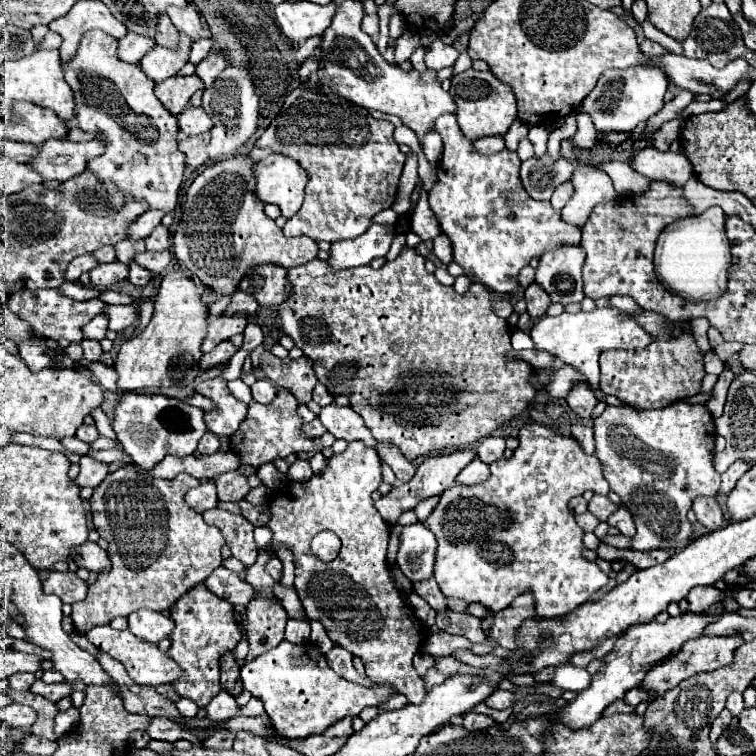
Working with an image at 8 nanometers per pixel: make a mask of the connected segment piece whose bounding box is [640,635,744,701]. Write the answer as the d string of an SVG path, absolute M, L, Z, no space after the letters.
M734 635L734 637L698 637L698 639L690 639L690 641L686 641L686 643L682 645L682 649L680 649L676 655L664 659L664 661L660 661L660 663L656 663L656 665L646 673L644 681L640 683L640 689L644 689L646 693L650 693L650 695L652 695L650 701L654 701L654 699L658 699L664 691L674 689L680 681L684 681L684 679L688 679L688 677L692 677L692 675L696 675L696 673L702 673L702 671L714 671L714 669L716 669L716 659L718 659L718 665L728 665L728 663L732 663L734 649L738 649L740 643L744 643L744 641L740 639L740 635Z

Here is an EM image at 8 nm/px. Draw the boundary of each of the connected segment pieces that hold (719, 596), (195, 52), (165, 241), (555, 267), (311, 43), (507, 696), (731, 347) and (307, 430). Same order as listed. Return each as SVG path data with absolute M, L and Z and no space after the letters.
M708 585L708 587L694 587L688 593L688 603L690 603L690 611L692 613L704 613L708 611L712 605L724 605L726 610L731 613L736 613L739 609L739 604L732 595Z
M202 39L202 41L194 43L192 45L192 51L190 51L190 63L192 65L198 65L210 53L210 47L212 47L212 41L210 39Z
M158 225L146 239L144 239L144 243L146 243L146 249L148 251L164 251L164 249L168 249L168 245L170 245L170 233L168 233L168 229L164 227L164 225Z
M560 247L558 251L548 251L540 257L540 265L536 267L536 283L550 295L552 303L580 303L584 299L582 293L582 263L584 251L580 247Z
M311 37L308 41L300 43L300 45L296 47L296 63L298 63L298 65L302 65L308 57L312 57L312 55L314 55L314 49L318 47L318 43L320 42L321 38Z
M496 689L488 699L486 705L492 709L510 709L514 705L514 693L512 691L504 691L504 689Z
M722 343L722 345L714 347L714 353L718 355L718 359L720 359L720 361L726 361L730 355L738 353L738 351L740 351L740 347L742 347L742 343Z
M316 417L314 421L310 421L310 423L304 423L304 425L300 427L300 431L304 431L304 435L308 435L308 437L320 437L322 433L326 433L326 429L324 429L324 425L320 423L318 417Z

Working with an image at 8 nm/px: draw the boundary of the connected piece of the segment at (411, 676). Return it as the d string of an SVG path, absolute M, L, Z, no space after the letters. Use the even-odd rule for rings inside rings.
M350 441L344 453L336 453L328 457L326 469L320 473L314 473L304 483L290 483L284 491L276 493L272 501L268 503L270 519L266 527L272 531L272 551L276 551L276 545L292 547L294 563L296 563L296 593L302 601L302 607L312 621L320 621L328 633L328 637L348 649L352 655L360 657L368 679L374 683L392 683L398 693L404 693L410 703L420 703L426 695L424 681L412 667L412 657L420 651L424 643L422 623L416 619L414 609L408 605L406 595L400 593L394 585L392 573L388 569L386 561L386 549L388 549L388 523L380 517L380 513L374 509L372 493L382 483L382 465L378 459L378 453L370 447L366 447L362 441ZM320 531L332 531L340 537L342 549L338 557L330 563L320 561L310 553L310 541Z

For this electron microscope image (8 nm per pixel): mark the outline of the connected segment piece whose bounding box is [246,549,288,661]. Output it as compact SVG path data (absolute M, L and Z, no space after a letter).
M260 549L258 561L252 567L248 567L248 575L246 575L246 583L250 583L254 587L254 591L256 591L252 603L246 605L246 609L248 609L248 625L246 625L246 629L248 629L248 641L250 641L250 651L246 655L246 661L252 661L258 655L278 647L282 643L282 639L284 639L284 625L288 621L288 615L286 615L284 607L280 605L280 601L274 595L276 581L264 571L264 565L266 565L268 557L272 557L270 551L268 549Z

